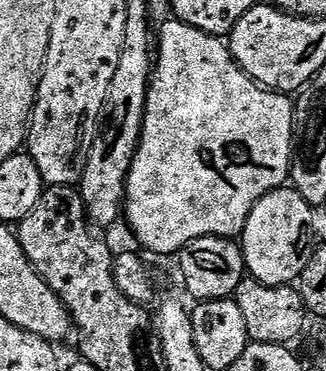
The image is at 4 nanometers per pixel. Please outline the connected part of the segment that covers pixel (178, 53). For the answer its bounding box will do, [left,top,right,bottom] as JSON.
[123,19,296,254]

